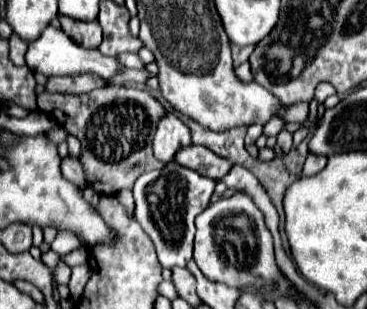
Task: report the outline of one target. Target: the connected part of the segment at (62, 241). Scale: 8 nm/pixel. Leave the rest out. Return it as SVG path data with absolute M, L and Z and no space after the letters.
M59 232L51 244L51 250L57 252L59 256L65 256L65 254L81 248L81 245L80 240L72 232Z

